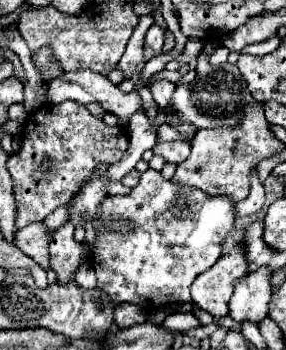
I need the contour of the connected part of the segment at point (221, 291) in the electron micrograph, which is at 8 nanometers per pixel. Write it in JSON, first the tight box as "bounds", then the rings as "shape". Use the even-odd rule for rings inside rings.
{"bounds":[191,242,247,316],"shape":[[[237,242],[225,252],[225,256],[217,260],[217,264],[197,276],[197,280],[191,284],[191,298],[211,316],[227,316],[227,304],[235,282],[247,274],[247,248],[245,244]]]}

